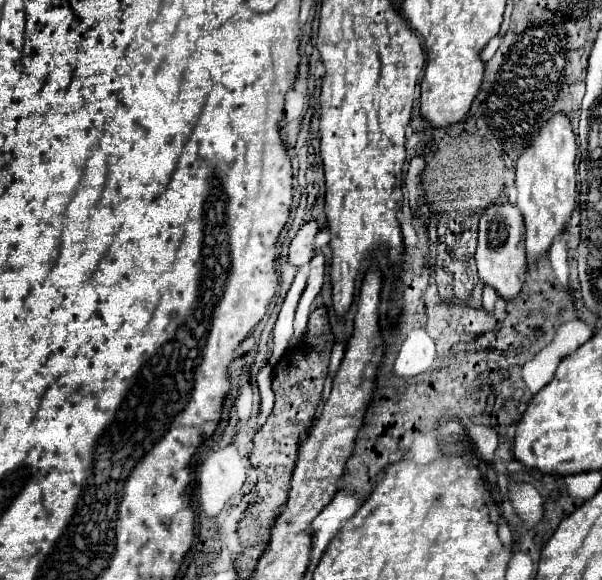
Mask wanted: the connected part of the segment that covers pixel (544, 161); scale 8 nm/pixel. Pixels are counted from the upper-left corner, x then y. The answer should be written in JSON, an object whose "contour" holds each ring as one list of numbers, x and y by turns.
{"contour":[[555,115,533,139,517,161,517,207,525,221,525,249,529,263,549,253,555,237,569,225,577,197,577,145,571,123,565,115]]}

